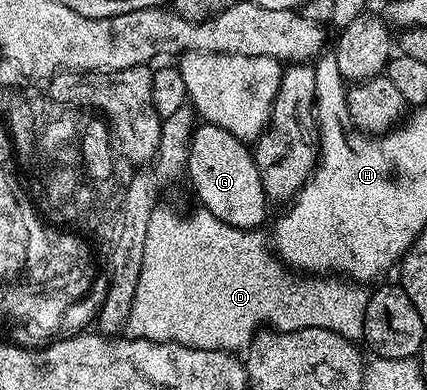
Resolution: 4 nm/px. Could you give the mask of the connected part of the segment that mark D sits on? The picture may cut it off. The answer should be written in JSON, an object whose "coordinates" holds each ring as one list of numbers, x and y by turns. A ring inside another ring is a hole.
{"coordinates":[[160,204,152,212,152,220,148,220,148,236,144,240,144,268,140,268,140,284,136,284,136,296,132,300,132,312,128,323,129,333,133,337,147,338,153,342,175,342,181,346,191,346,201,350,229,350,231,352,245,351,253,342,261,324,284,332,304,328,328,328,353,343,357,343,362,338,364,312,368,308,368,300,371,295,371,291,365,285,353,280,343,280,338,276,295,276,283,265,277,253,268,245,267,235,265,238,261,229,241,230,232,224,224,224,224,220,212,216,212,212,208,212,204,208,197,209,191,214,177,214,176,211,169,210,166,204]]}

